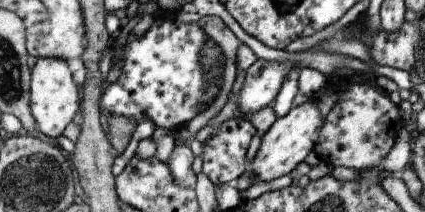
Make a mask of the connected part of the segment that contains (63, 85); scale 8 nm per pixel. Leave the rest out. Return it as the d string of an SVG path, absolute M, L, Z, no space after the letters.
M43 57L37 59L30 70L30 109L37 128L51 138L63 134L65 127L72 122L81 106L81 86L75 83L67 62L65 59Z

